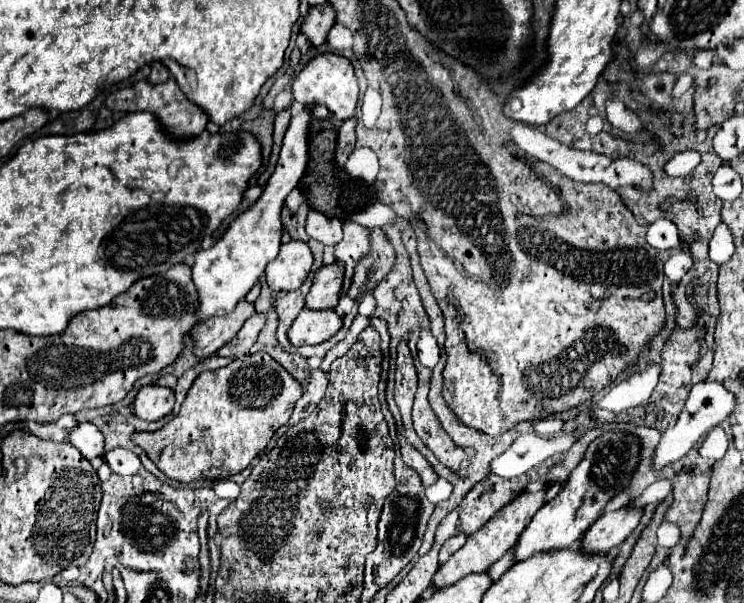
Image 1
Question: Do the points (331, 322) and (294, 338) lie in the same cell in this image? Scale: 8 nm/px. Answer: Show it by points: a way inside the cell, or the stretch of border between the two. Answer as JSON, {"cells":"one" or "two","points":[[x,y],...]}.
{"cells":"one","points":[[306,335]]}

